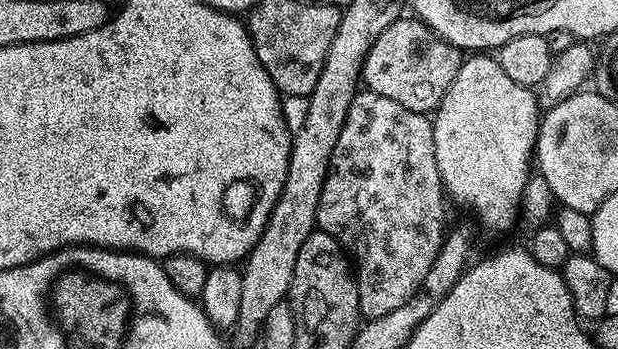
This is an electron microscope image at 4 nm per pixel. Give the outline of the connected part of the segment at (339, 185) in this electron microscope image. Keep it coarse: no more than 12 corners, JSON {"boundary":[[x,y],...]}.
{"boundary":[[364,89],[315,221],[364,319],[422,286],[448,225],[428,115]]}

